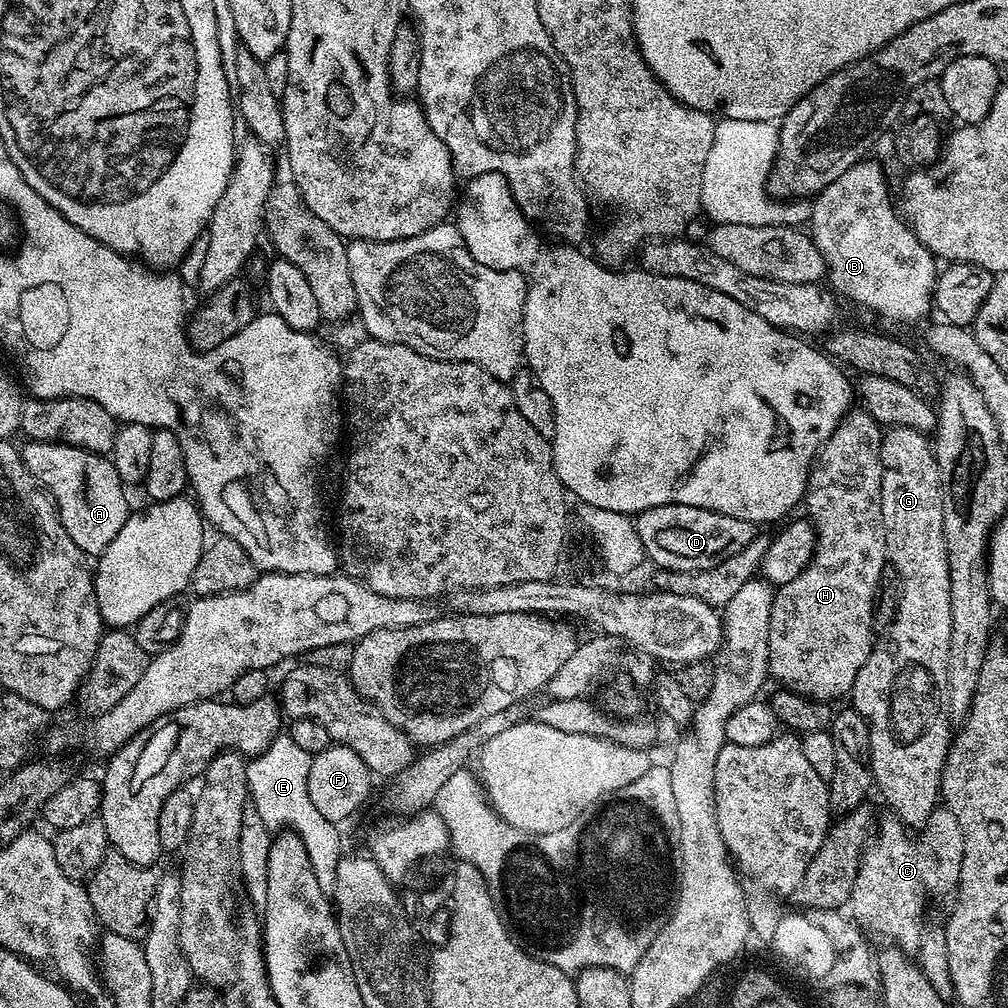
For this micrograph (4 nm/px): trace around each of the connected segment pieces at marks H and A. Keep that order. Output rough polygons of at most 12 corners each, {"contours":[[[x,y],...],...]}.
{"contours":[[[882,428],[812,461],[816,549],[775,589],[771,679],[827,702],[874,647]],[[51,440],[20,448],[89,557],[130,513],[111,459]]]}

